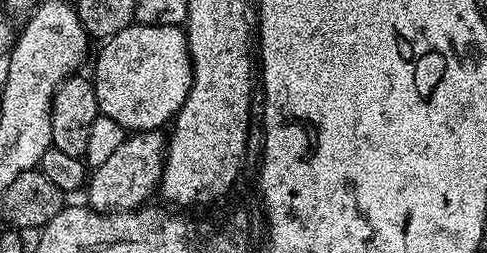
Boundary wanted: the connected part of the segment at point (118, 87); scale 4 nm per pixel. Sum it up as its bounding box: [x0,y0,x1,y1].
[92,22,194,133]

